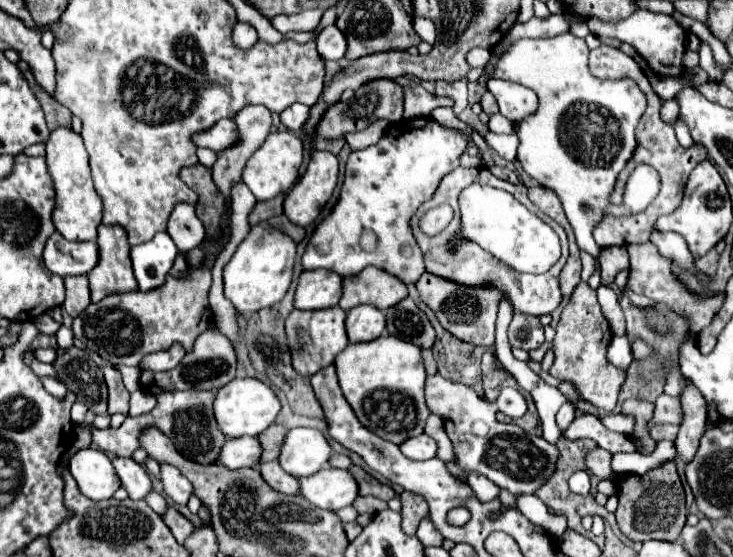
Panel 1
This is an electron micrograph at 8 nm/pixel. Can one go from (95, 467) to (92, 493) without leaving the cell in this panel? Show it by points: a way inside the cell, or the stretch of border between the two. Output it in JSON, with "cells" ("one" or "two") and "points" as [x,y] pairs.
{"cells":"one","points":[[96,480]]}

